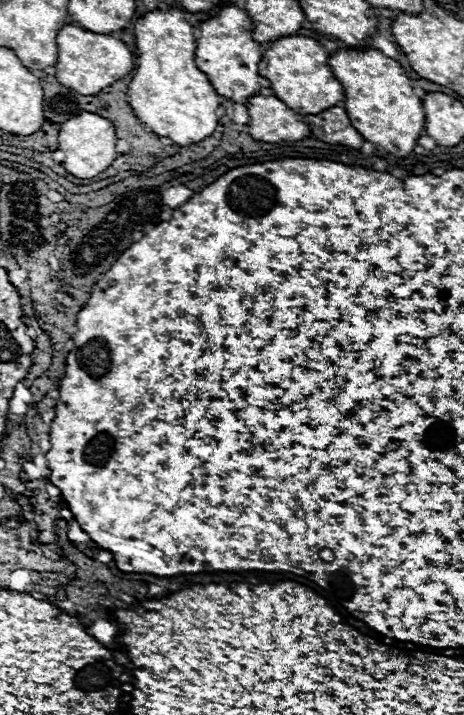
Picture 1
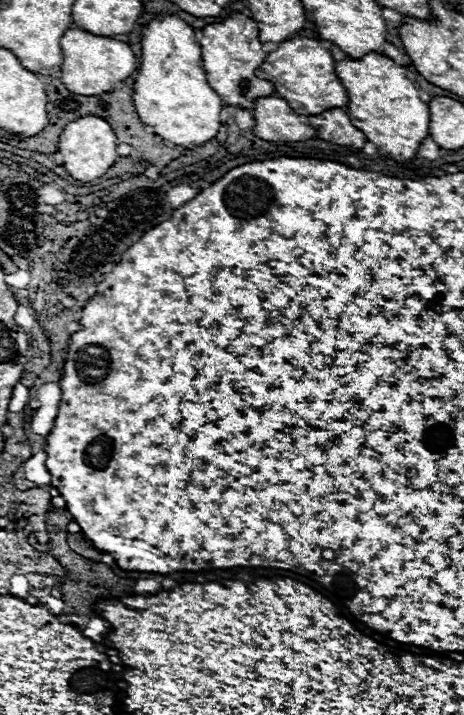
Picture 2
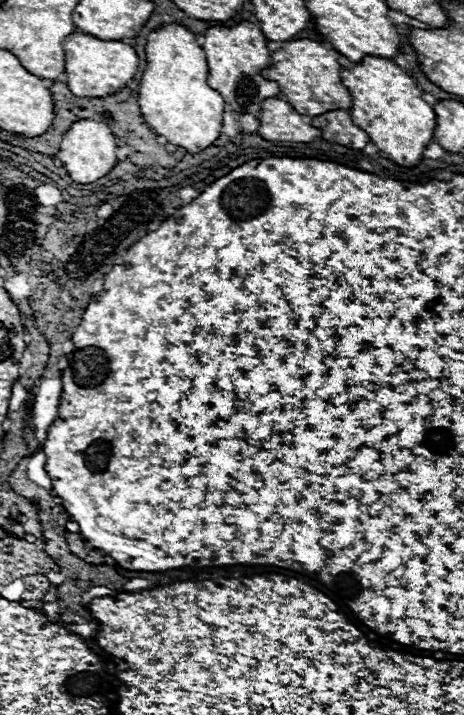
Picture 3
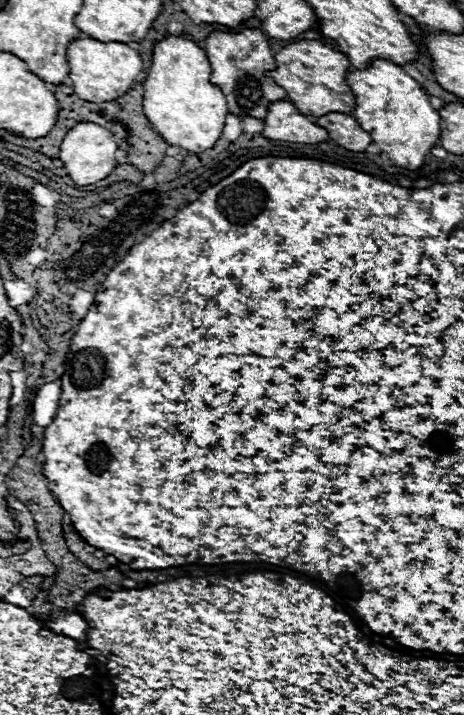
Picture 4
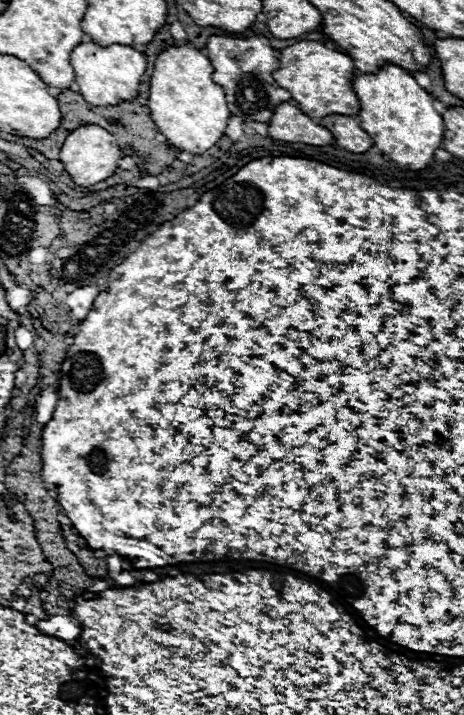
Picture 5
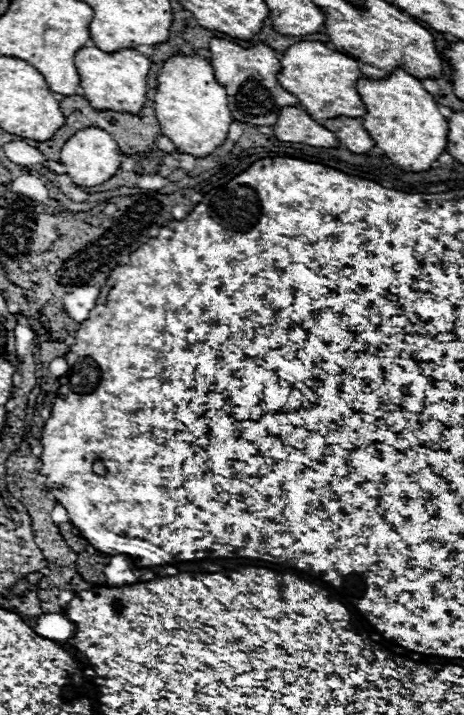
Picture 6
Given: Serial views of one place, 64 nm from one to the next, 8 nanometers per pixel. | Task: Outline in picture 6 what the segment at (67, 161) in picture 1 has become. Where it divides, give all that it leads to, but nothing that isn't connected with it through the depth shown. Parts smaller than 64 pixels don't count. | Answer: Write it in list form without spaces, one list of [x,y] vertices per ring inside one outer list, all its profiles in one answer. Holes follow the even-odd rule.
[[[84,128],[78,130],[64,146],[60,152],[60,162],[66,166],[66,174],[72,178],[74,184],[78,186],[98,186],[106,180],[110,180],[122,162],[122,152],[114,138],[100,130],[100,128]]]

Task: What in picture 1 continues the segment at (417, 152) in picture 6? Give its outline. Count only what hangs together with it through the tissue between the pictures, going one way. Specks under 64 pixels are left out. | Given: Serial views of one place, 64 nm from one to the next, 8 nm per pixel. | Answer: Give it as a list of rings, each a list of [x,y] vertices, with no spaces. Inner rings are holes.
[[[338,50],[330,54],[330,68],[336,80],[344,86],[346,102],[344,108],[354,128],[372,144],[406,158],[412,154],[416,140],[424,134],[424,104],[414,94],[412,82],[406,70],[380,50]]]

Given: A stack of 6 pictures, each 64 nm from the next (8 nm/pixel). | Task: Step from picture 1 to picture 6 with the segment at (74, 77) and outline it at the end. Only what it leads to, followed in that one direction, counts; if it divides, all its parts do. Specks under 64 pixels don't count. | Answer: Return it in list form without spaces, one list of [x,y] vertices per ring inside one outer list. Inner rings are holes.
[[[84,46],[76,54],[74,64],[80,74],[80,86],[84,90],[84,96],[86,100],[90,100],[94,108],[138,114],[146,106],[146,92],[148,92],[146,80],[152,62],[138,50],[120,50],[114,56],[110,56],[96,46]]]

